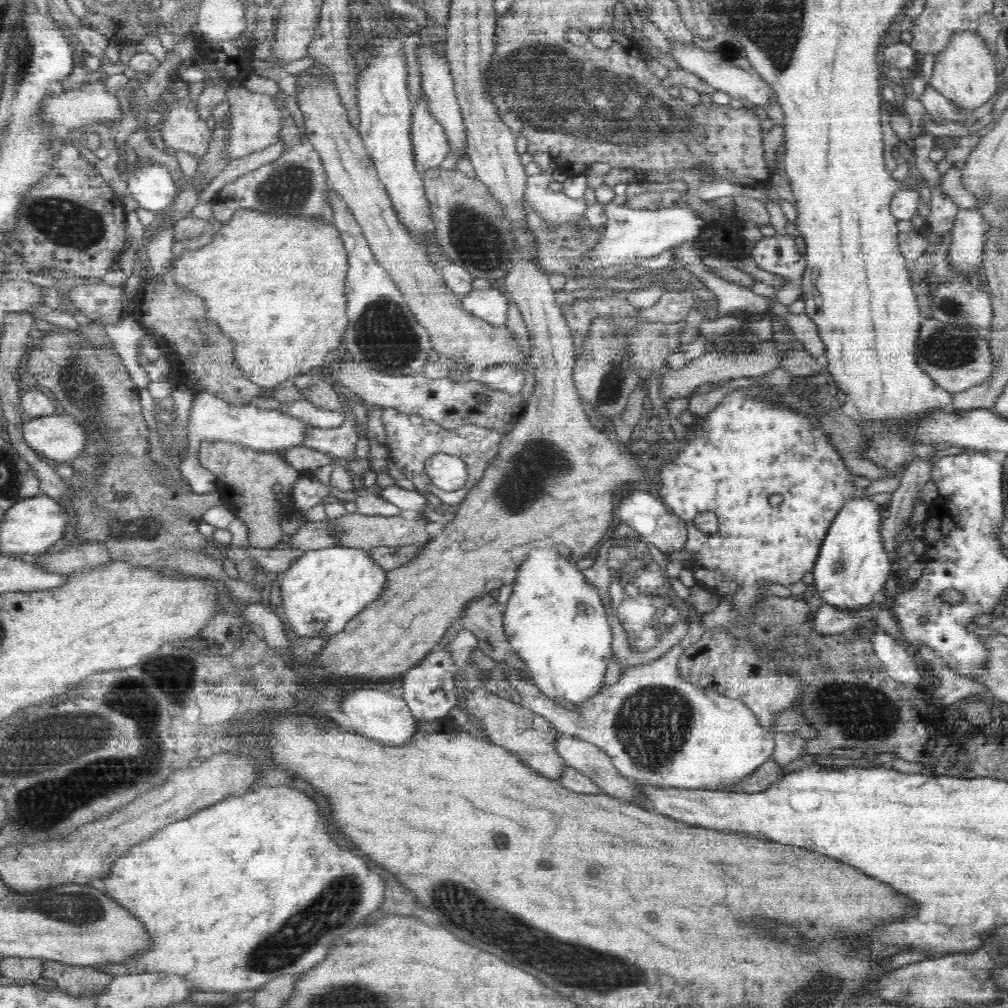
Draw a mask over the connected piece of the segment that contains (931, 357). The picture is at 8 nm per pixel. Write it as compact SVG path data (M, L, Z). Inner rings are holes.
M926 318L921 324L919 337L917 354L920 368L948 392L962 392L984 384L997 369L990 337L974 327L963 329L938 319Z

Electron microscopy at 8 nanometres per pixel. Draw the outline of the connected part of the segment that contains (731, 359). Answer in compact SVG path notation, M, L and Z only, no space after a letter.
M772 338L768 341L754 341L752 351L734 354L732 352L718 351L717 349L709 349L694 359L688 361L683 369L677 371L670 370L661 381L661 392L668 398L686 397L689 398L697 387L707 382L720 382L721 380L730 380L734 378L742 378L744 376L763 375L775 368L782 368L786 372L790 372L792 376L812 376L820 374L826 368L826 357L814 356L808 353L806 345L797 339L790 343L778 343Z

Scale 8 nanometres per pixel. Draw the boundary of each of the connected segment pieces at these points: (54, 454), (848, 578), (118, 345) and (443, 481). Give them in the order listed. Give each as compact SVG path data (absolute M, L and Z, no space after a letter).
M66 415L32 418L18 426L26 447L51 463L64 463L78 456L84 446L82 427Z
M868 497L851 499L843 503L840 510L836 512L836 516L832 518L832 522L826 530L826 536L822 538L820 550L818 550L814 566L812 566L813 585L818 596L822 598L823 604L838 609L842 613L856 614L870 608L876 602L878 594L888 579L890 562L888 554L882 546L882 539L880 539L880 525L884 515L879 513L877 506Z
M129 315L122 325L106 327L110 339L114 342L112 348L122 357L131 379L139 389L148 389L148 386L152 384L152 378L144 368L144 361L140 360L137 344L134 342L138 336L144 335L142 325L132 315Z
M437 454L427 462L427 475L437 488L447 492L462 489L468 477L466 465L458 457Z

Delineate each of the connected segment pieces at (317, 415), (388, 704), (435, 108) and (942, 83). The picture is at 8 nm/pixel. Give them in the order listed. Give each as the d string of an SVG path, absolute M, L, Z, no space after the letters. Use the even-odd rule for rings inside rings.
M298 400L287 403L280 411L308 422L312 427L333 429L339 427L344 420L340 411L326 410L315 407L309 400Z
M364 687L354 692L354 696L350 694L346 700L342 701L342 704L344 706L338 714L338 722L350 734L366 736L370 740L376 740L378 744L392 746L392 748L410 746L418 734L419 722L412 715L408 704L402 698L396 698L392 694Z
M428 47L417 50L421 88L429 96L433 115L445 128L452 149L465 150L466 137L447 61L432 57Z
M958 33L953 36L950 46L942 51L939 61L934 63L929 86L948 99L954 109L971 112L979 106L984 106L991 97L998 95L998 82L996 81L998 68L995 59L978 34Z

